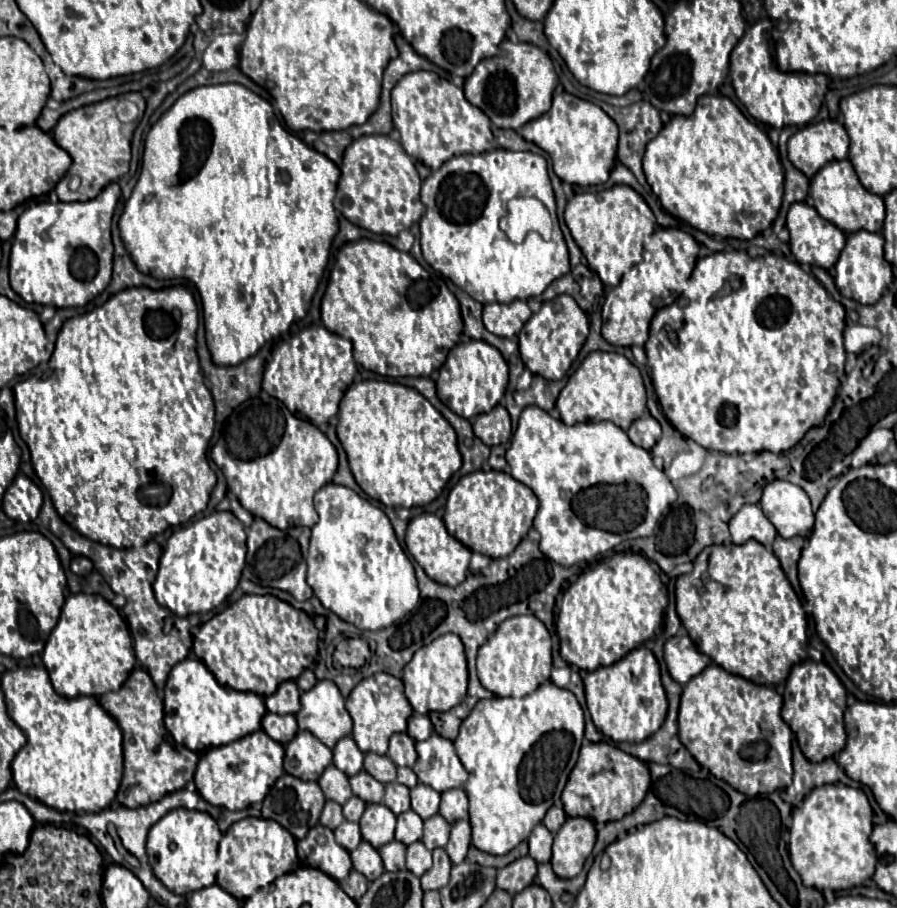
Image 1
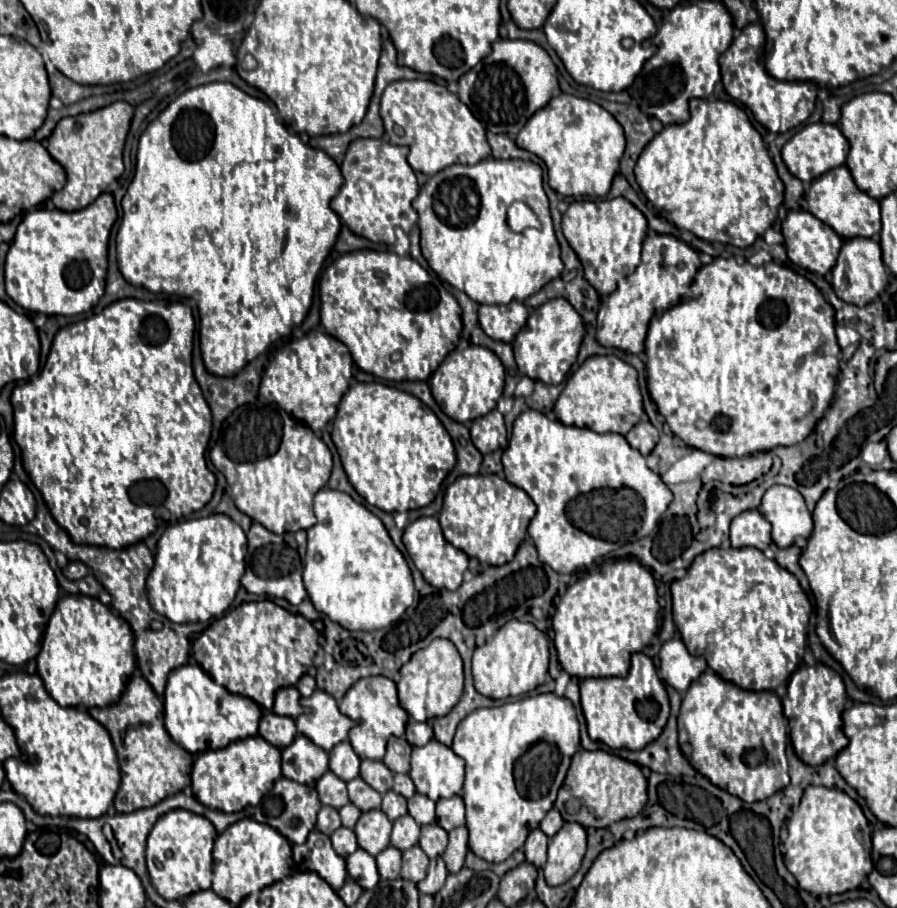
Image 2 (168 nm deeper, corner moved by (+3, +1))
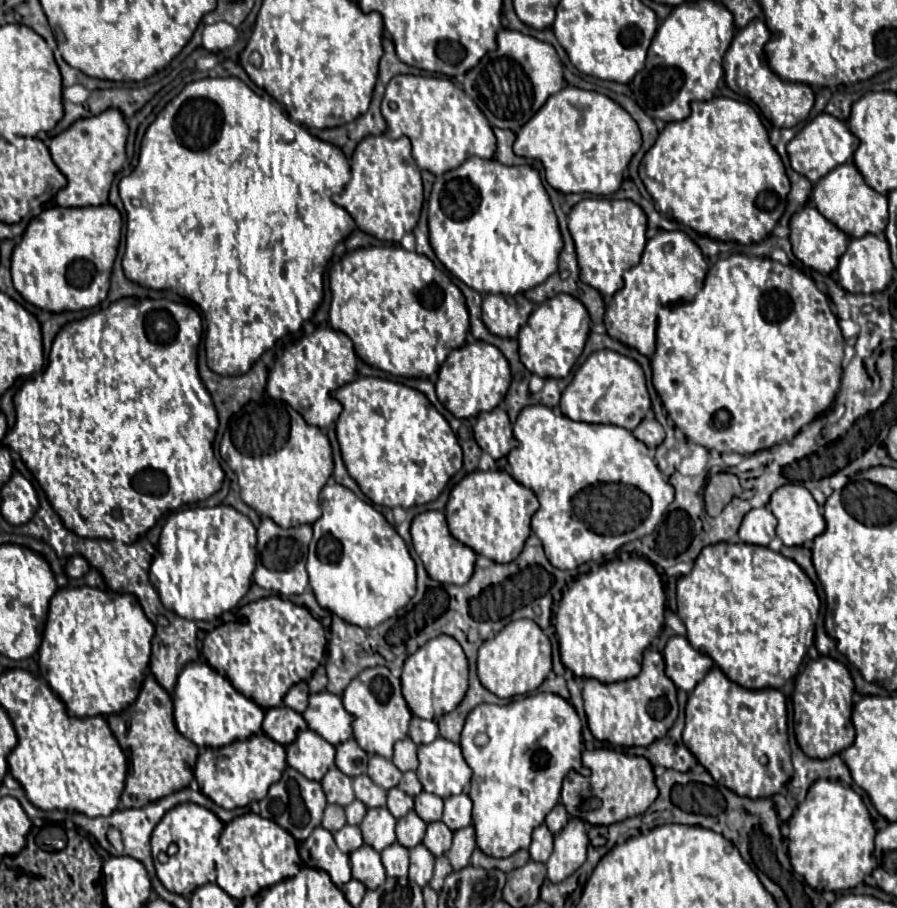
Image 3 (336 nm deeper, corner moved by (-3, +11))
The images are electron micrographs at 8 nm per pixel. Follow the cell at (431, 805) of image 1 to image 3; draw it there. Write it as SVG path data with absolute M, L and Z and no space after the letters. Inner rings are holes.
M422 791L416 799L414 799L416 807L414 811L418 813L418 817L426 823L434 823L434 821L440 821L442 819L442 799L438 795L432 795L432 793L426 793Z

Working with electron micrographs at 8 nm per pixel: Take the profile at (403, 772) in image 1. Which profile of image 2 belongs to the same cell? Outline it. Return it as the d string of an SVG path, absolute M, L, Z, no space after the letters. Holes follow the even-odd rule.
M396 773L396 775L394 775L394 787L392 787L392 789L394 789L396 793L404 795L406 799L416 793L416 787L414 787L410 775L404 775L404 773Z

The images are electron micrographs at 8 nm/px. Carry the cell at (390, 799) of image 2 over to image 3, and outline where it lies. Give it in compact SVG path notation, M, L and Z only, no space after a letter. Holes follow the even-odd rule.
M394 787L388 791L388 809L396 819L402 819L408 811L414 809L414 799L406 797L406 793Z

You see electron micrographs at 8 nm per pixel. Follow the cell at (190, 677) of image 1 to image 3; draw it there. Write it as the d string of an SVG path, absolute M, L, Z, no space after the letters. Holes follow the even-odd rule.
M190 663L180 673L174 691L174 719L178 731L198 747L222 747L236 739L252 737L260 733L264 709L254 705L248 697L242 697L230 681L210 669L206 663Z

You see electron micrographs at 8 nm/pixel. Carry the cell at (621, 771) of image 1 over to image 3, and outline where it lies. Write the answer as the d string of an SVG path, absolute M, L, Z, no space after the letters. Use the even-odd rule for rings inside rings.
M586 749L582 753L582 765L590 769L588 775L570 771L562 783L560 803L566 807L568 815L588 821L590 825L612 825L642 815L658 797L652 765L644 757L632 757L612 749Z

